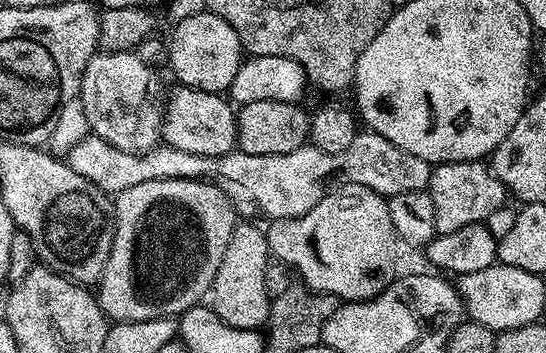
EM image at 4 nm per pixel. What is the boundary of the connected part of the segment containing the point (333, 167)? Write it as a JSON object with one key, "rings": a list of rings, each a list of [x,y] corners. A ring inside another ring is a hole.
{"rings":[[[369,129],[359,130],[358,136],[344,149],[344,153],[324,153],[313,145],[300,149],[292,149],[292,153],[272,153],[271,155],[253,155],[240,150],[232,150],[220,157],[204,157],[200,153],[188,153],[185,149],[176,149],[159,145],[151,151],[139,153],[116,149],[116,145],[108,145],[96,134],[85,135],[78,139],[65,152],[64,161],[80,177],[88,177],[92,185],[100,185],[107,193],[117,193],[124,189],[132,189],[132,185],[140,185],[143,181],[160,181],[161,179],[203,179],[206,183],[216,185],[232,201],[237,214],[249,217],[254,221],[271,219],[295,219],[312,210],[326,193],[335,185],[355,183],[372,189],[376,194],[389,197],[396,193],[412,193],[425,191],[430,185],[432,164],[424,161],[424,157],[416,157],[416,153],[408,153],[408,149],[400,149],[400,145],[392,145],[382,135]]]}

